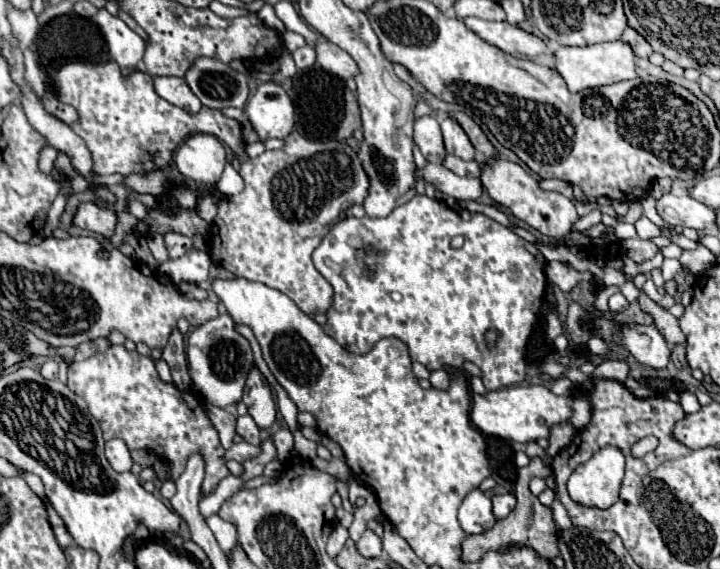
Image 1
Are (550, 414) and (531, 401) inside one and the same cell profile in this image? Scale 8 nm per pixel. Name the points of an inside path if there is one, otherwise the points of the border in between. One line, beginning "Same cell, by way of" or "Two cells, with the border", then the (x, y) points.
Same cell, by way of (538, 410)

